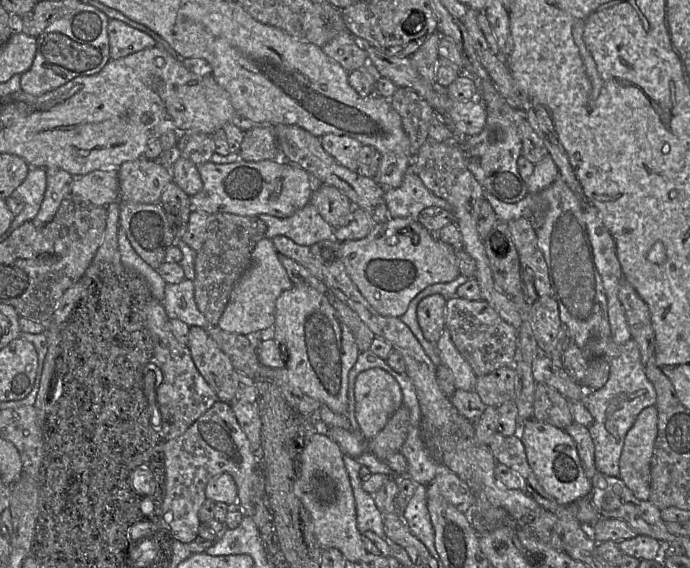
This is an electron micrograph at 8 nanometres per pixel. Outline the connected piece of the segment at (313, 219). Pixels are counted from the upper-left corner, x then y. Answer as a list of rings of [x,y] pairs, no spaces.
[[[310,202],[287,218],[268,214],[259,217],[267,225],[266,237],[285,236],[298,245],[310,246],[320,241],[334,238],[334,228],[321,216]]]

